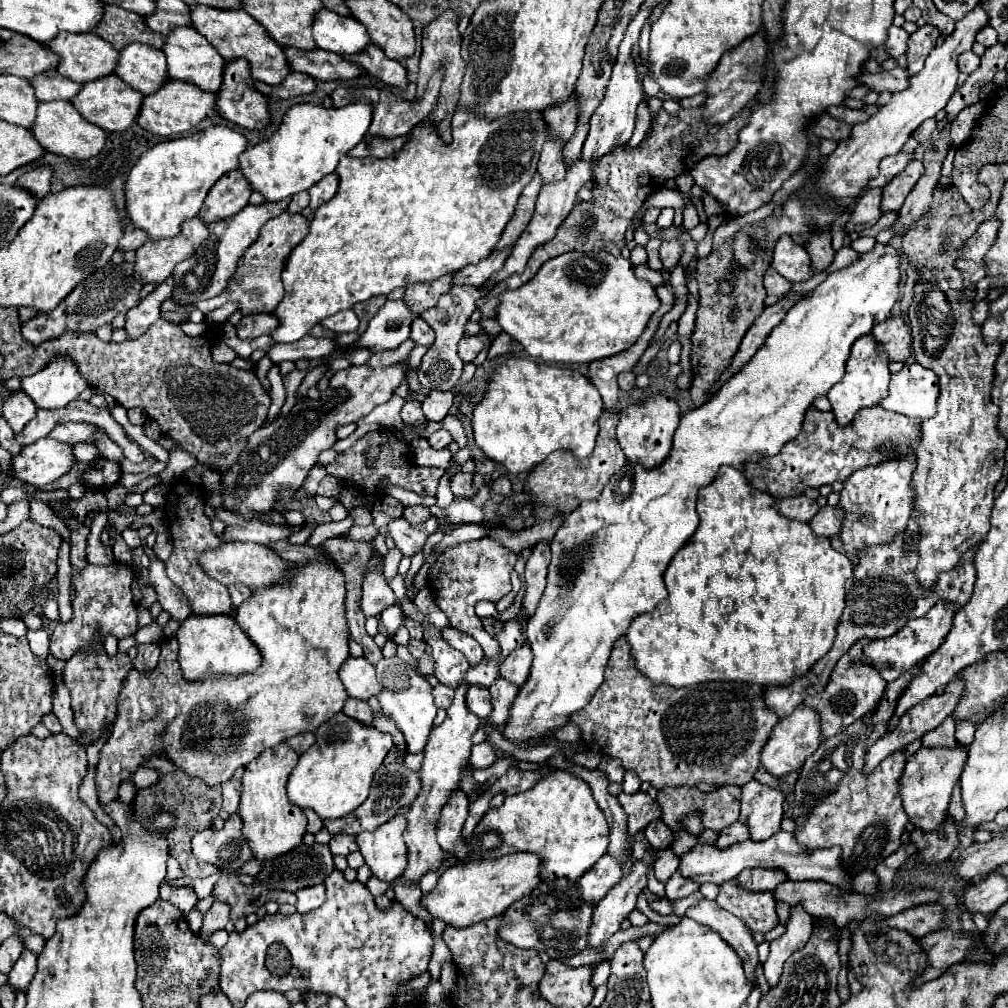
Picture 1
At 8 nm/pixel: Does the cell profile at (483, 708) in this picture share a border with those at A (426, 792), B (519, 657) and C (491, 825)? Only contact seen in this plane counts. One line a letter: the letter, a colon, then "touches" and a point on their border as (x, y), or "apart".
A: touches (466, 700)
B: apart
C: apart

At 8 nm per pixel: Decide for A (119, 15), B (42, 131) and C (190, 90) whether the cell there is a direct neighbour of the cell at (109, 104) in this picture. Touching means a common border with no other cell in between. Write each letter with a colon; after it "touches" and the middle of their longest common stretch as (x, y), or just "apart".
A: apart
B: touches (87, 119)
C: touches (139, 109)

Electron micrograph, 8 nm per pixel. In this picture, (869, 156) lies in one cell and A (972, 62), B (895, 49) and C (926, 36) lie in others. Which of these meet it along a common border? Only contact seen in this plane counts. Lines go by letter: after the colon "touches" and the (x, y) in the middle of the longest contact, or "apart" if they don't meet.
A: touches (958, 56)
B: apart
C: touches (924, 61)

